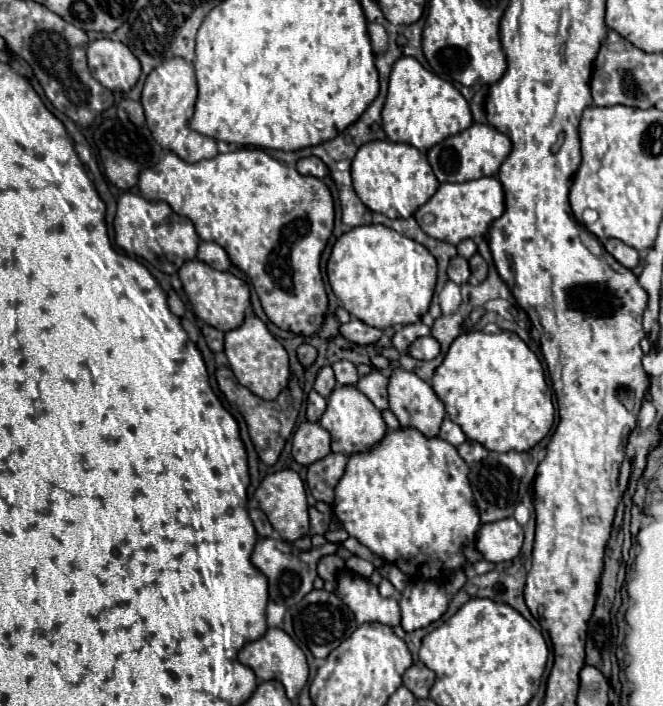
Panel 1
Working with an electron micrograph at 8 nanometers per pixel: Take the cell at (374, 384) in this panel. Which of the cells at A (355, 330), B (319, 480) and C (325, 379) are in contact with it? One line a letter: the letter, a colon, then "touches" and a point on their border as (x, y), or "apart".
A: apart
B: apart
C: apart

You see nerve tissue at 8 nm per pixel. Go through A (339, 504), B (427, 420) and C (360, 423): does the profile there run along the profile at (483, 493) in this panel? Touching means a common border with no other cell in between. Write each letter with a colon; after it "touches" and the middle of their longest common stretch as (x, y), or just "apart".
A: touches (469, 482)
B: apart
C: apart

